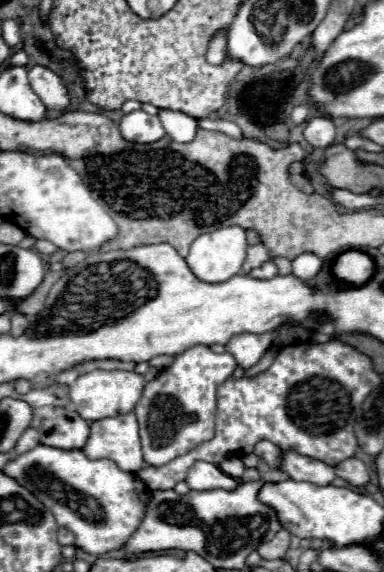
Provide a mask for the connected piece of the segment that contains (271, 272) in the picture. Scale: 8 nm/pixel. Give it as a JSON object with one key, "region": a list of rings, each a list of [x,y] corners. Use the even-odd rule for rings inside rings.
{"region":[[[268,261],[268,263],[252,269],[248,275],[254,277],[254,279],[272,279],[272,277],[278,275],[278,269],[276,269],[276,265],[272,261]]]}

